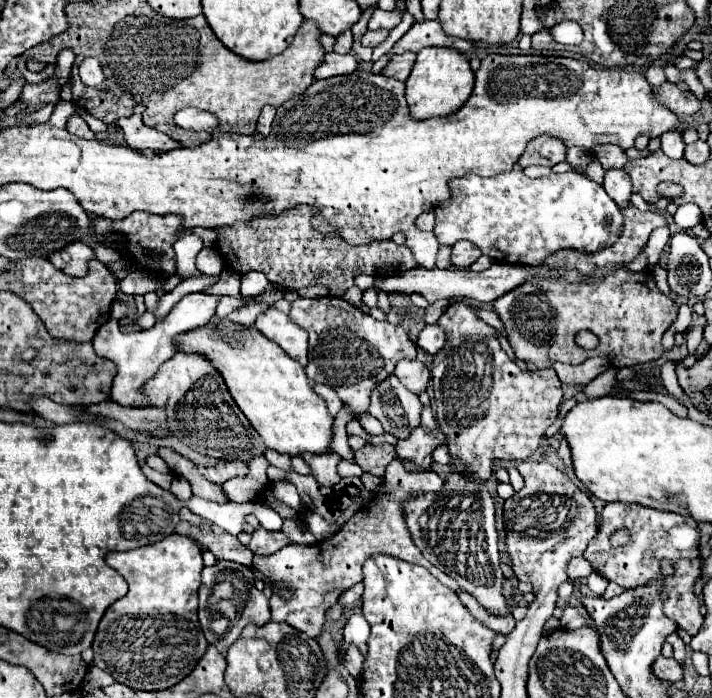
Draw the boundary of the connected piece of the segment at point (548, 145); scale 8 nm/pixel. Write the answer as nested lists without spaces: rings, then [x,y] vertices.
[[[541,134],[539,138],[533,138],[523,156],[519,158],[519,166],[527,168],[531,164],[543,164],[543,166],[555,166],[557,162],[565,160],[565,152],[567,146],[563,144],[563,140],[553,138],[549,134]]]

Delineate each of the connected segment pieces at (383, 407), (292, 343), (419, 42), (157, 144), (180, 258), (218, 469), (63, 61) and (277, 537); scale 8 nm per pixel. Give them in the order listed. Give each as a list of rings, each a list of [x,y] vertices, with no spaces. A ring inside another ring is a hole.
[[[395,374],[387,376],[383,382],[379,382],[373,390],[371,390],[371,406],[369,412],[383,424],[385,432],[391,432],[395,438],[407,438],[407,434],[411,432],[411,428],[415,428],[419,424],[419,416],[421,416],[421,402],[419,396],[415,396],[411,390],[407,390],[399,378]]]
[[[271,306],[267,312],[257,316],[255,326],[261,334],[279,344],[293,360],[297,360],[301,366],[307,366],[307,332],[287,314]]]
[[[425,20],[425,22],[415,22],[411,30],[391,48],[389,54],[399,54],[399,52],[419,52],[425,46],[449,46],[459,52],[467,52],[473,42],[469,40],[459,40],[455,36],[447,36],[441,28],[439,20]]]
[[[133,114],[131,118],[119,118],[117,126],[125,132],[125,142],[133,148],[133,150],[159,150],[159,152],[169,152],[181,146],[181,142],[169,138],[163,132],[157,132],[155,128],[149,128],[141,122],[141,116]]]
[[[185,236],[173,244],[173,250],[177,256],[177,272],[175,272],[177,276],[181,276],[183,280],[187,280],[191,276],[203,276],[195,266],[197,252],[201,252],[201,248],[203,248],[203,244],[201,244],[199,236]]]
[[[235,460],[235,462],[227,462],[227,464],[219,464],[215,468],[203,468],[203,466],[197,466],[199,472],[215,482],[215,484],[223,484],[225,480],[233,478],[233,476],[245,476],[247,474],[247,466],[241,462],[241,460]]]
[[[63,48],[63,50],[59,52],[59,56],[57,56],[57,70],[55,70],[55,76],[59,74],[57,78],[59,78],[59,84],[61,84],[61,86],[65,84],[69,72],[71,72],[73,62],[75,62],[75,54],[73,54],[73,50]]]
[[[257,528],[247,548],[255,554],[273,554],[275,548],[287,546],[287,542],[289,538],[285,538],[283,532],[267,532],[265,528]]]

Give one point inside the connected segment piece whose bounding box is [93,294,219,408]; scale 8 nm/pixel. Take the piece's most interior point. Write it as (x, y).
(137, 354)

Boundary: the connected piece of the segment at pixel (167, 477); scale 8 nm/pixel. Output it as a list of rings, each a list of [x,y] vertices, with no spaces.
[[[144,464],[141,466],[143,474],[153,483],[157,484],[161,488],[165,490],[170,490],[172,483],[172,475],[171,474],[163,474],[159,473],[153,469],[151,469],[148,465]]]

